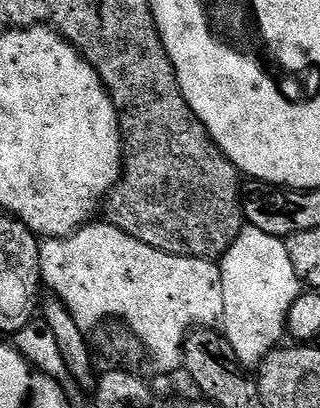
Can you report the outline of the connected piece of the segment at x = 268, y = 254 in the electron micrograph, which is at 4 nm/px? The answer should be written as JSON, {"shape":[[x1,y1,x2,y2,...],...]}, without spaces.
{"shape":[[245,226,225,255,220,257,219,265,224,295,223,335,230,353,242,365,260,365,266,353,278,347,284,341,281,339,286,339,289,311,303,291,295,266,291,266,291,254,287,254,282,237]]}

